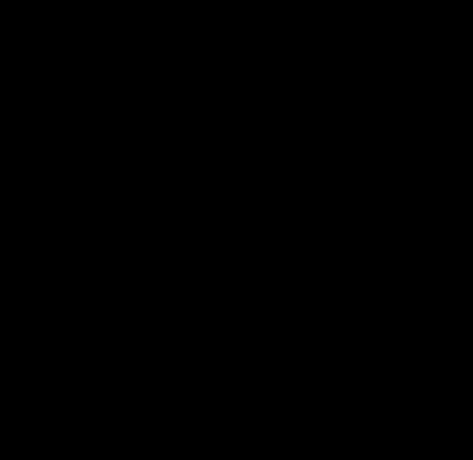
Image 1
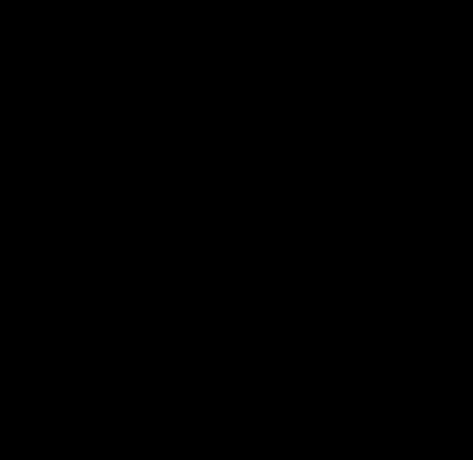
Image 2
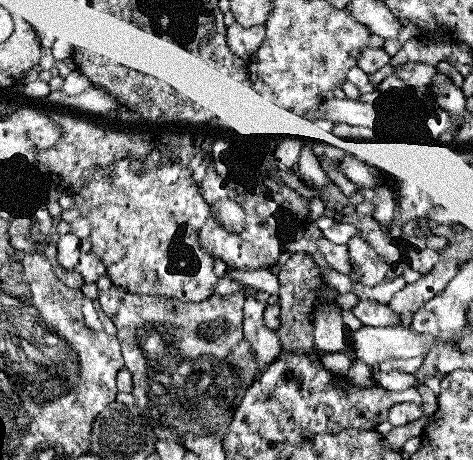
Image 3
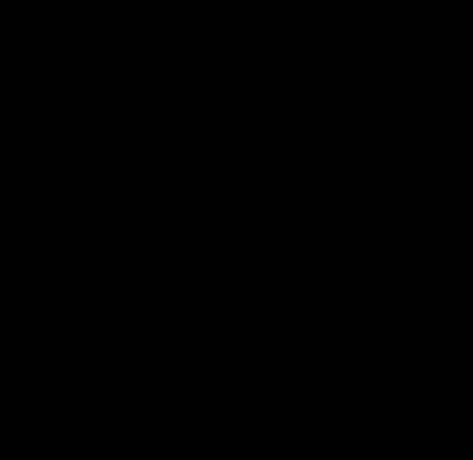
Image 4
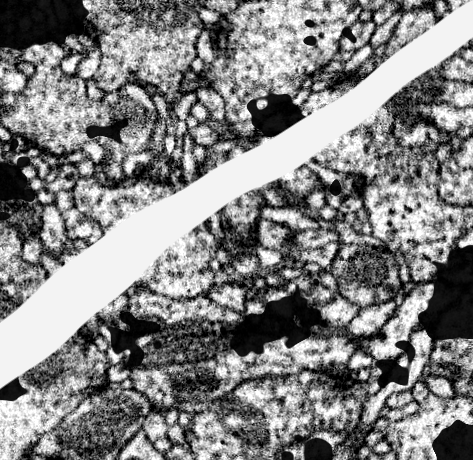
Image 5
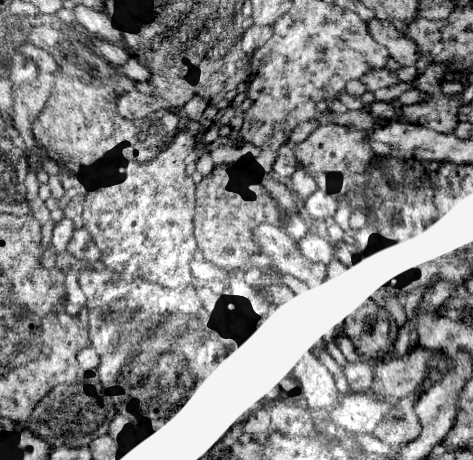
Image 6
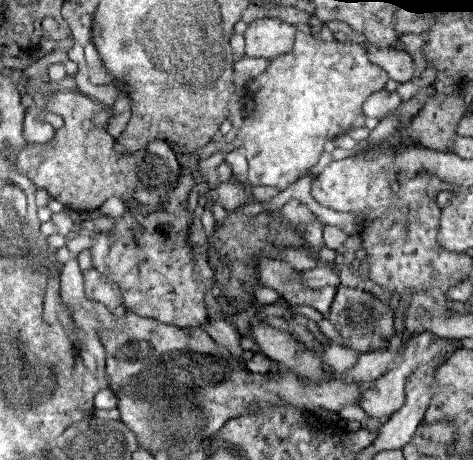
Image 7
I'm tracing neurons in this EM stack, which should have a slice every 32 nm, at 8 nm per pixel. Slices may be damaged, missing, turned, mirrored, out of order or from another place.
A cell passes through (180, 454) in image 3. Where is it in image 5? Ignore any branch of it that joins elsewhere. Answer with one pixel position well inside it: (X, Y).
(155, 426)

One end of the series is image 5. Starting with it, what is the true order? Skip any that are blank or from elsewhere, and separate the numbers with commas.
5, 7, 6, 3

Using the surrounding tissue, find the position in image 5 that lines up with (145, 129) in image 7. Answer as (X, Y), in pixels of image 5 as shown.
(117, 70)

